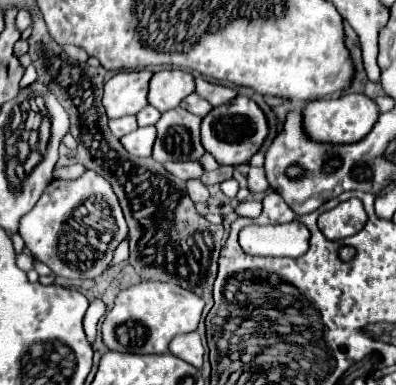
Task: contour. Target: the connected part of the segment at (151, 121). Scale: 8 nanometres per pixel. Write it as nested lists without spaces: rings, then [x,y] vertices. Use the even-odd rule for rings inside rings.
[[[147,105],[147,107],[143,107],[143,109],[137,113],[137,123],[139,123],[139,127],[155,125],[155,123],[159,121],[159,117],[161,117],[161,113],[159,113],[153,105]]]

